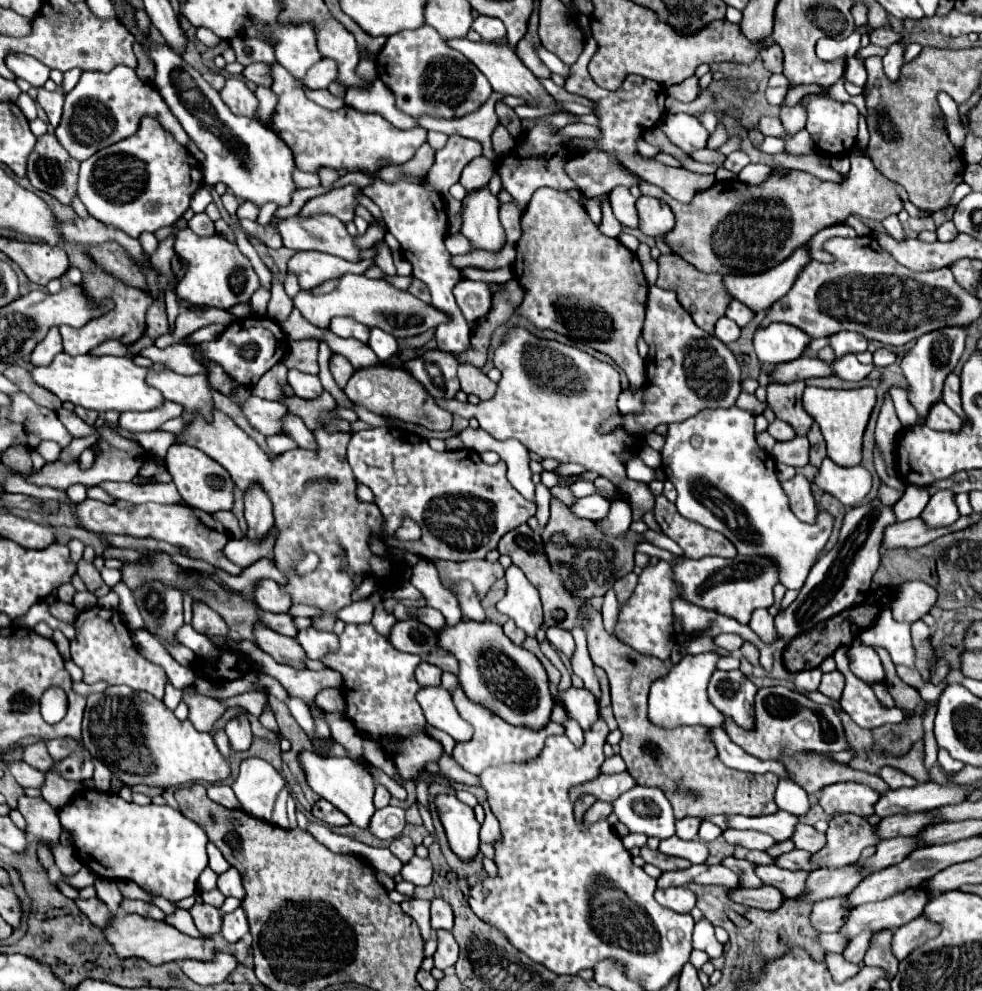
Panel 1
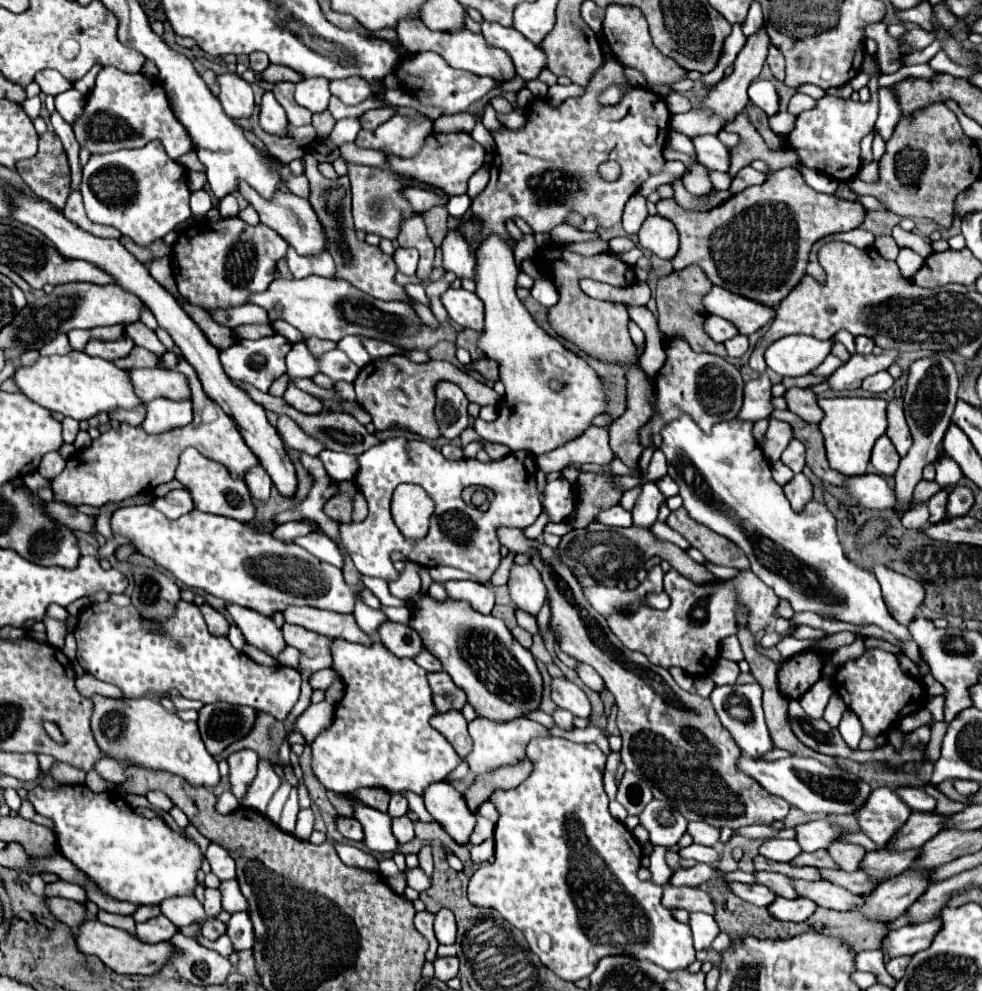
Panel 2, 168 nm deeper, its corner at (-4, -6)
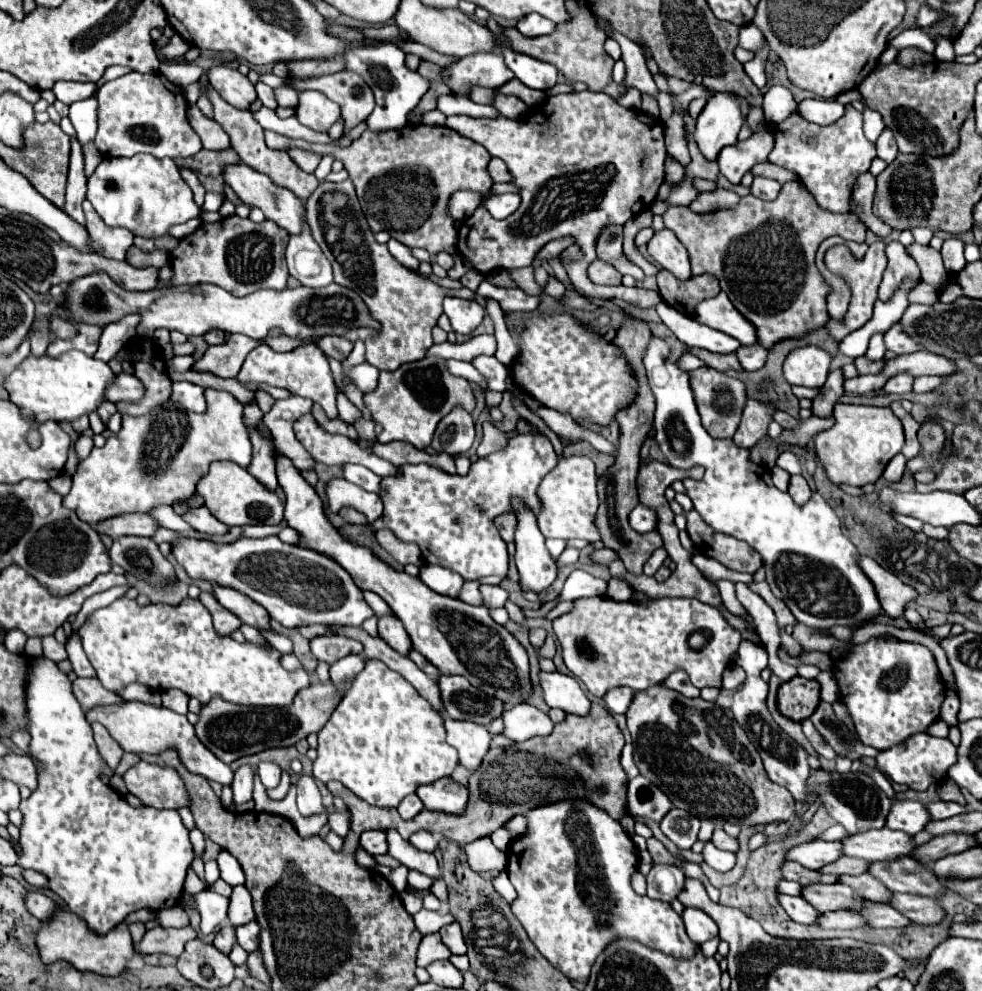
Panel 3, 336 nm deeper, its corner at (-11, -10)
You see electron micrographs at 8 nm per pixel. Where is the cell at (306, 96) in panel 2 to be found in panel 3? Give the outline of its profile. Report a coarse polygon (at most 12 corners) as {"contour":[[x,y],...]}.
{"contour":[[297,91],[297,119],[329,131],[339,105],[321,91]]}

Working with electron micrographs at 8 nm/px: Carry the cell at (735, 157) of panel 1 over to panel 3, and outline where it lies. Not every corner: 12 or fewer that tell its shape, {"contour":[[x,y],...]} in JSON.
{"contour":[[755,177],[751,195],[775,199],[781,185],[773,179]]}

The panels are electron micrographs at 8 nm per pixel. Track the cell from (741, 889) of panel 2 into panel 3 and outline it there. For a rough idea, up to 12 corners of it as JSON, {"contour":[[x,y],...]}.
{"contour":[[777,895],[787,915],[805,925],[815,925],[819,911],[805,899]]}

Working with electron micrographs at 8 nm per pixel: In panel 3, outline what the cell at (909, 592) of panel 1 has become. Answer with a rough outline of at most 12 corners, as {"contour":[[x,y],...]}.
{"contour":[[871,557],[859,565],[873,581],[885,613],[903,617],[917,591]]}

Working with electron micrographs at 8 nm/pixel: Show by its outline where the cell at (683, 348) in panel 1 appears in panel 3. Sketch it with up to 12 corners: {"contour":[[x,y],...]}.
{"contour":[[711,367],[689,371],[703,427],[731,439],[745,385]]}

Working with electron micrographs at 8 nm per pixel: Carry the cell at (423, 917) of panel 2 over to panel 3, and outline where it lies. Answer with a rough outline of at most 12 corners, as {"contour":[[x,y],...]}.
{"contour":[[439,933],[421,939],[417,967],[449,959],[451,951]]}

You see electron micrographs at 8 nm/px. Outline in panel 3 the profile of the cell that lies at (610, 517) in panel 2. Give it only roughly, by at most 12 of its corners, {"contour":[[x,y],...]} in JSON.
{"contour":[[643,505],[631,511],[629,525],[637,533],[655,529],[657,517]]}

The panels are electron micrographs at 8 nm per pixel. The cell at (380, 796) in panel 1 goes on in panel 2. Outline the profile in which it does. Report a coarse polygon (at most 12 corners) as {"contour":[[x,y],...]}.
{"contour":[[400,793],[392,795],[388,815],[408,813],[408,801]]}

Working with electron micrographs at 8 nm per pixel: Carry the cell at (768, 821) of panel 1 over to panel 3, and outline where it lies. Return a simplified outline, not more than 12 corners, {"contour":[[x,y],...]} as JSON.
{"contour":[[889,827],[847,835],[843,855],[865,861],[911,855],[911,835]]}

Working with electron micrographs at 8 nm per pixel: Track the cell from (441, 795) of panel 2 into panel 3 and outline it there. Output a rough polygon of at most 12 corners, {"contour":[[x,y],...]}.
{"contour":[[451,777],[421,785],[429,811],[463,815],[467,787]]}

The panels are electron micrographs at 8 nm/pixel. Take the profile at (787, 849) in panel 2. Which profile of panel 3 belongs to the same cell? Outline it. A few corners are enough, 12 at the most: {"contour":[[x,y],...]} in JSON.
{"contour":[[801,843],[787,849],[787,861],[821,869],[839,859],[841,843]]}

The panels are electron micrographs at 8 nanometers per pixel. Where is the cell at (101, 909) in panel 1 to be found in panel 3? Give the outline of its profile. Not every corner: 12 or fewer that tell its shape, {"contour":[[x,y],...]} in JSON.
{"contour":[[43,893],[27,895],[27,909],[37,919],[47,919],[57,903]]}

